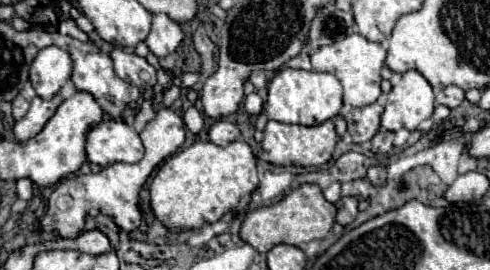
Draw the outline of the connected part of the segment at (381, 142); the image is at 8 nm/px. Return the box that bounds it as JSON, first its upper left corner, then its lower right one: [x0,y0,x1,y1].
[372,131,394,153]

